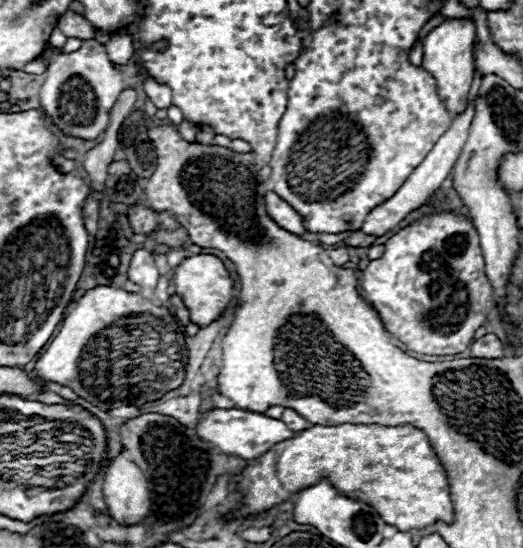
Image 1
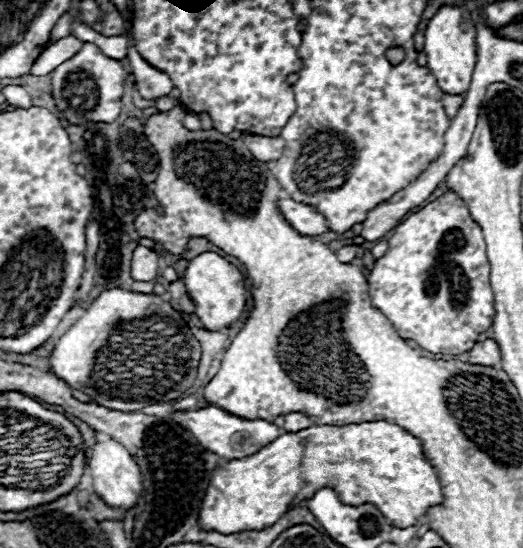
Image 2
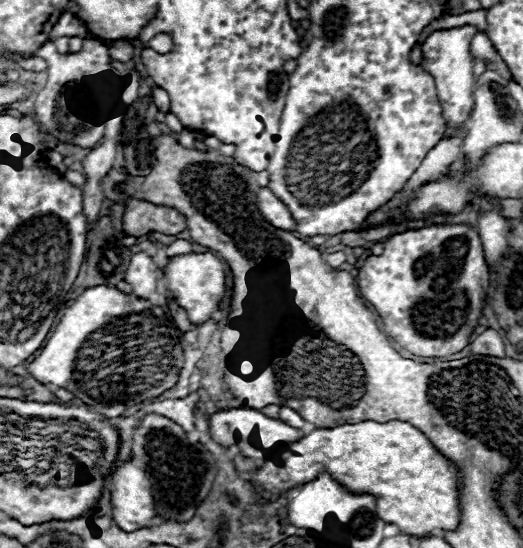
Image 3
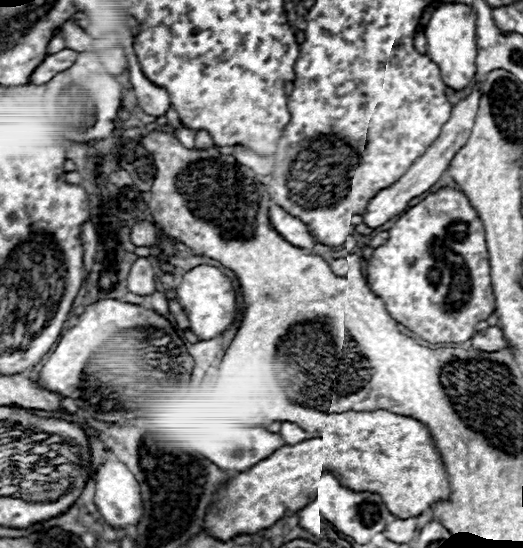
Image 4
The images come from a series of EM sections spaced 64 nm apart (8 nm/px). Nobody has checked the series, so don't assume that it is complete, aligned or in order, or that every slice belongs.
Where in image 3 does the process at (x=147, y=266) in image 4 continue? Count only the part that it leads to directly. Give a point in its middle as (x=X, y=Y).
(x=142, y=273)

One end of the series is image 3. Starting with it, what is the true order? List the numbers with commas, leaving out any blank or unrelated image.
3, 1, 4, 2

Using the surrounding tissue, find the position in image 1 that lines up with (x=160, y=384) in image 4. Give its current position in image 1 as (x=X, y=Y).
(x=162, y=372)

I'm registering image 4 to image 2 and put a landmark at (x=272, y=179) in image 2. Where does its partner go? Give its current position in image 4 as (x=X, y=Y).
(x=270, y=191)

